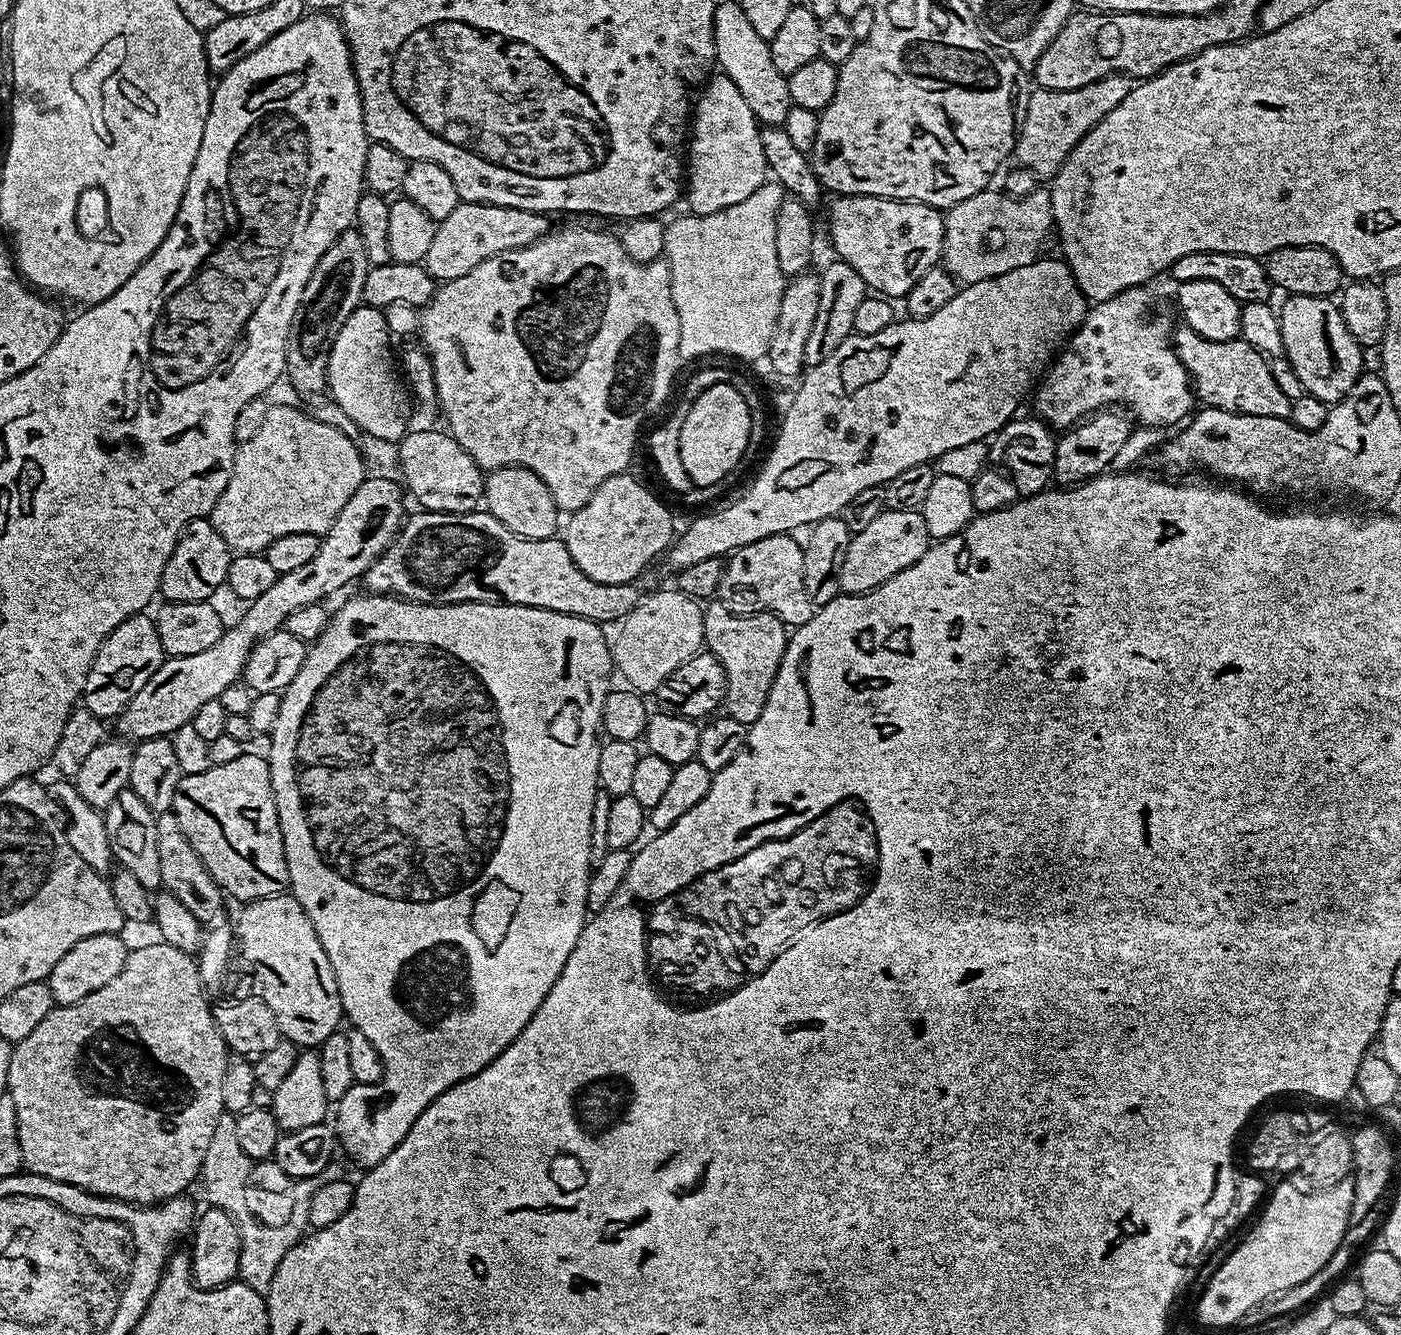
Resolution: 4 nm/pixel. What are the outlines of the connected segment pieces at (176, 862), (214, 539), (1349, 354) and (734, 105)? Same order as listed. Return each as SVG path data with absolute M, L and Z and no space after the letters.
M171 810L161 812L156 818L156 829L158 830L158 862L162 866L160 882L163 891L174 894L174 898L178 898L178 902L182 902L182 906L186 906L186 910L190 910L190 914L194 914L201 922L215 921L217 919L215 916L220 910L222 889L206 870L194 846L190 846L186 834L182 834L182 826L178 826L178 818Z
M211 519L192 520L176 540L174 550L162 570L159 595L169 604L209 600L214 590L228 579L228 567L233 558L226 538L214 530Z
M1288 296L1285 301L1284 305L1279 305L1278 315L1282 346L1286 346L1290 366L1294 366L1294 374L1298 374L1309 397L1331 406L1356 385L1362 374L1364 352L1361 344L1351 336L1335 299Z
M716 74L703 85L694 104L694 115L690 120L690 143L686 148L686 200L697 216L713 216L730 206L738 206L745 198L750 198L758 186L765 183L766 165L760 141L761 125L750 110L746 98L742 98L738 86L723 74Z

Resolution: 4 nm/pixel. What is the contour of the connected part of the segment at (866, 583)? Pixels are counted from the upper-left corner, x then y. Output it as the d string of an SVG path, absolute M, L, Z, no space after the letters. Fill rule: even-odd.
M885 510L881 516L874 518L874 522L870 522L870 526L866 526L866 530L853 535L850 550L846 550L846 562L842 562L841 593L861 596L863 592L882 586L882 582L906 570L906 566L914 566L914 562L918 562L918 558L922 558L929 547L926 522L919 511Z

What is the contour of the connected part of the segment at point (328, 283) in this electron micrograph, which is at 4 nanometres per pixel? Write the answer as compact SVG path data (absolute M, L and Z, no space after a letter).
M355 230L341 234L326 250L326 254L322 254L318 266L314 266L288 331L288 353L284 367L286 380L292 383L294 391L304 396L316 396L327 389L332 343L338 330L342 330L346 318L350 318L352 311L361 307L369 267L362 234Z

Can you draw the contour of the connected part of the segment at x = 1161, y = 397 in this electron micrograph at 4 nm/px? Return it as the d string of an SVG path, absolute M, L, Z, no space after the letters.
M1144 286L1127 288L1125 292L1120 292L1114 298L1093 303L1079 328L1067 337L1066 343L1059 349L1046 375L1034 388L1035 415L1049 428L1067 430L1101 410L1120 406L1116 404L1125 404L1129 408L1127 411L1140 424L1159 428L1168 428L1176 423L1179 425L1193 411L1192 382L1188 368L1180 359L1179 351L1174 347L1174 324L1164 316L1151 316L1148 313L1152 308L1152 296L1147 292L1148 290Z

